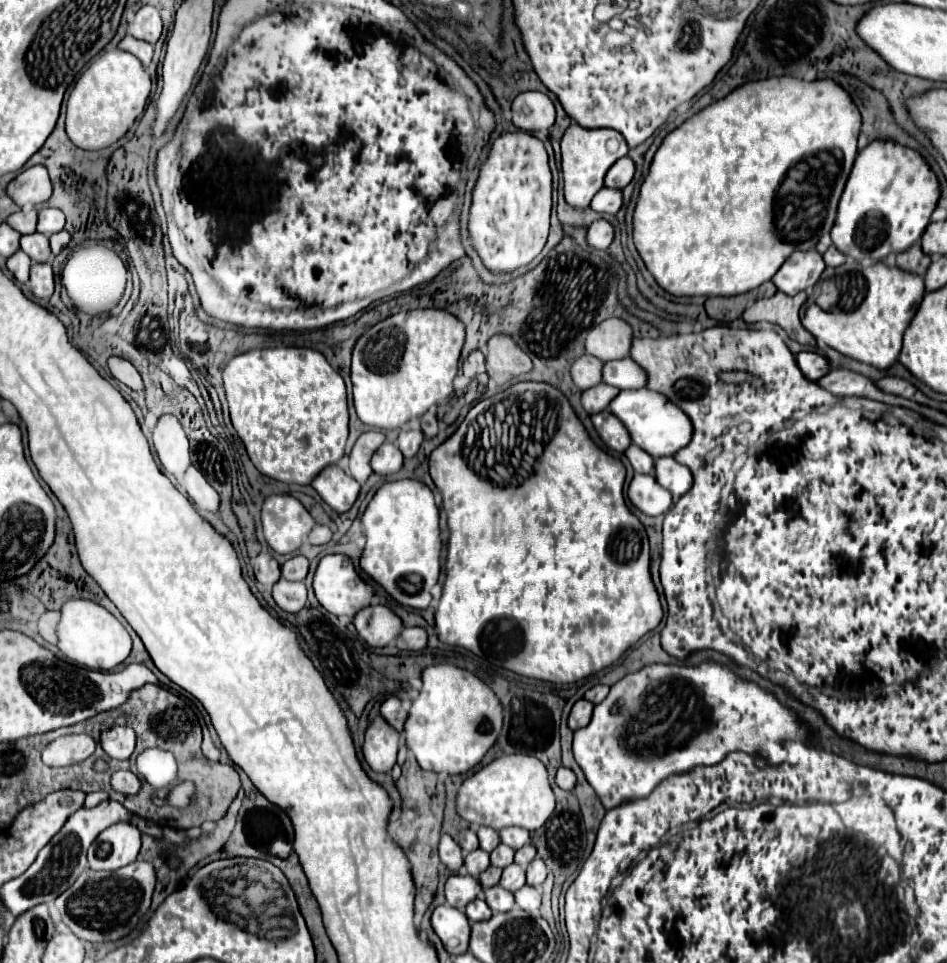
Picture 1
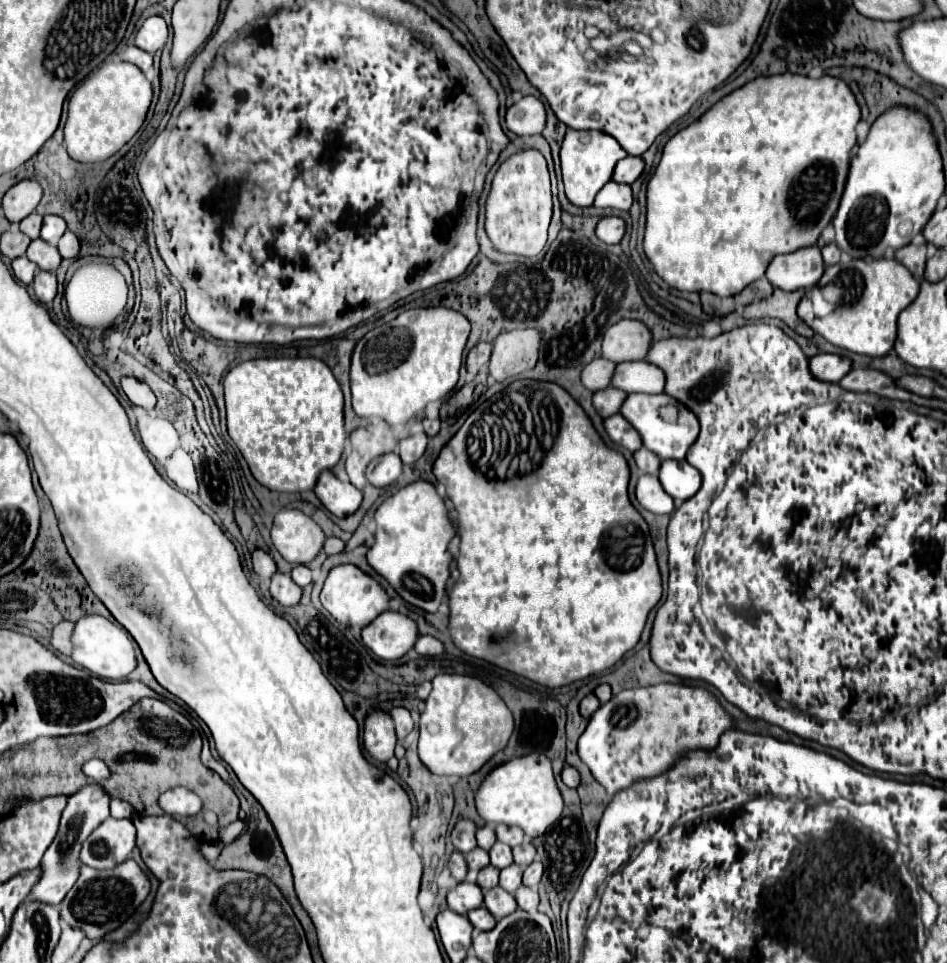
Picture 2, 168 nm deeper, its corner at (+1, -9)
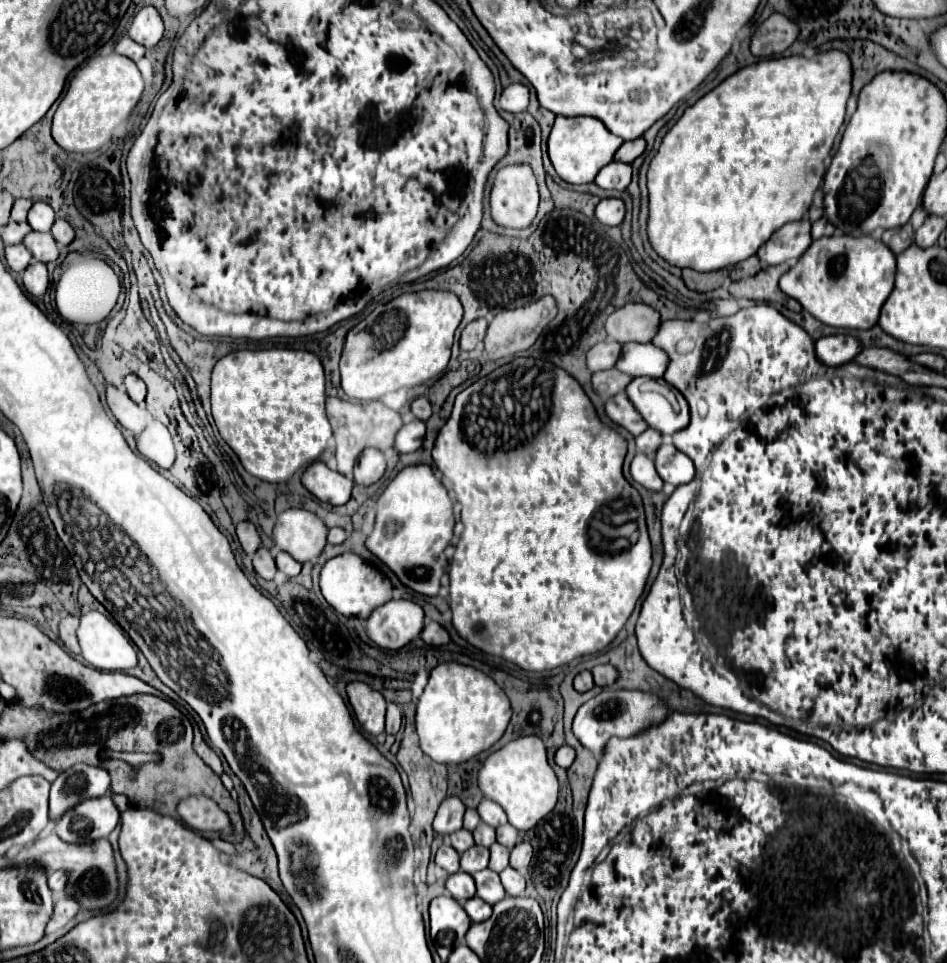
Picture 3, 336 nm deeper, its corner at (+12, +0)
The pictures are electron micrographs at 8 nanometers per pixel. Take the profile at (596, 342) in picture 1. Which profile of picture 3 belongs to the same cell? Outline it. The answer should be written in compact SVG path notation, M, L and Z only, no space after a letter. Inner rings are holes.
M628 303L606 319L608 337L618 343L650 343L660 327L660 313L646 303Z

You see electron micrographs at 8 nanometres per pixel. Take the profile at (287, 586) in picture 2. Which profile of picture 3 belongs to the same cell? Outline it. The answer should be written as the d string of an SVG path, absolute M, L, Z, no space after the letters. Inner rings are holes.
M260 547L260 549L254 553L252 563L254 563L254 569L256 569L256 573L258 573L260 577L264 577L264 579L274 579L274 575L276 575L278 569L276 569L274 557L270 555L270 551L268 551L266 547Z

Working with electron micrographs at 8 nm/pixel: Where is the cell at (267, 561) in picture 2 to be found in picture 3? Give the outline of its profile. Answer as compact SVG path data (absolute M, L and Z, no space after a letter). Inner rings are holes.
M240 521L236 523L236 533L238 533L238 539L240 539L240 545L242 549L252 555L258 547L260 547L260 535L256 531L256 527L250 523L250 521Z

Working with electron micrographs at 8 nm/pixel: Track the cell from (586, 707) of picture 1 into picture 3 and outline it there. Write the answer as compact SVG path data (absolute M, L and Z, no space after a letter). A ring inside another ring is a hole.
M582 671L574 677L574 689L576 691L590 691L594 687L594 681L592 681L592 673L590 671Z

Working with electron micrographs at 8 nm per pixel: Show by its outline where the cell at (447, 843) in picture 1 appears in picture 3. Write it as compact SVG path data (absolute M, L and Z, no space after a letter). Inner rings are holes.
M442 843L438 853L436 853L436 865L446 869L448 873L458 873L460 871L460 855L456 849L450 847L450 843Z

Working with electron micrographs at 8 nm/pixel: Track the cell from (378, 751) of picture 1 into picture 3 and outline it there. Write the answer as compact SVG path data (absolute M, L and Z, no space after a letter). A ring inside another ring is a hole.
M362 681L348 683L346 693L348 693L348 701L354 709L358 723L368 733L380 735L384 731L384 713L386 713L386 701L382 693Z

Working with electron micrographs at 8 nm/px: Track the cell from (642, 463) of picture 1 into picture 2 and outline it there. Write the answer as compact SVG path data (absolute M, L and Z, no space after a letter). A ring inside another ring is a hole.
M641 448L639 452L633 454L633 458L635 458L637 468L639 468L643 474L653 474L653 476L657 476L661 462L659 462L659 458L657 458L653 452L649 452L647 448Z

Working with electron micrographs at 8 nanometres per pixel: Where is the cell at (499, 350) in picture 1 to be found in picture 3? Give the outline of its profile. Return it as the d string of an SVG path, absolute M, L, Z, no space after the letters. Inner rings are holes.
M544 295L536 303L524 305L520 309L504 309L502 313L498 313L490 321L490 327L488 327L488 333L486 333L486 339L484 339L488 357L494 361L494 359L500 359L500 357L508 357L508 355L514 355L518 351L530 349L534 345L534 341L538 339L538 335L544 331L544 327L556 317L556 311L558 311L556 301L550 295Z

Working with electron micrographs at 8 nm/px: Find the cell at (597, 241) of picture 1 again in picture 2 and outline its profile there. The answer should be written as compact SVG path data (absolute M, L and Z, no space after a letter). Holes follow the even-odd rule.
M607 216L607 218L601 218L597 228L595 228L595 234L601 242L613 246L613 244L619 244L623 234L625 234L625 222L621 218L615 218L615 216Z

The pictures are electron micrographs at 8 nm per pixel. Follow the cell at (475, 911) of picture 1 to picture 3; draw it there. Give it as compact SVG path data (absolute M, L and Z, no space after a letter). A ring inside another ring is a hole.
M480 897L468 899L466 905L464 905L464 909L466 909L468 917L470 917L474 923L480 923L480 921L484 921L484 919L488 919L488 917L492 915L492 905L484 903Z

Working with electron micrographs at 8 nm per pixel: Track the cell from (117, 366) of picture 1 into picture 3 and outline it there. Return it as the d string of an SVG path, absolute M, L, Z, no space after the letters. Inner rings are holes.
M128 375L124 379L124 385L126 385L126 393L130 395L132 401L136 401L136 403L142 403L144 401L144 397L146 397L146 383L140 377Z

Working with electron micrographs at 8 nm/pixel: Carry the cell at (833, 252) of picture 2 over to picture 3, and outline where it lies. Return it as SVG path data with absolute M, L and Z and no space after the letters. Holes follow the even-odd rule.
M822 215L816 223L812 223L812 239L820 239L820 237L824 237L824 235L834 235L834 229L836 227L832 227L832 223L828 223L828 219Z

